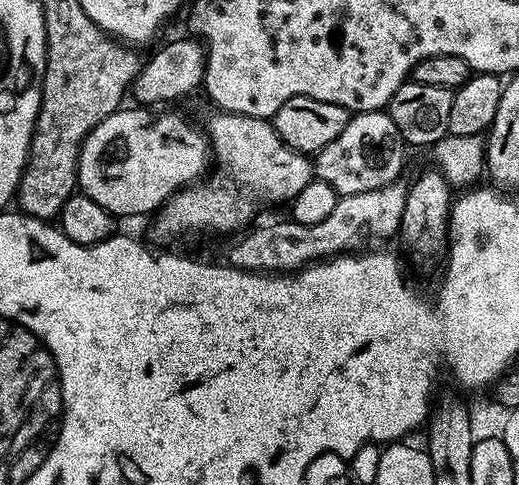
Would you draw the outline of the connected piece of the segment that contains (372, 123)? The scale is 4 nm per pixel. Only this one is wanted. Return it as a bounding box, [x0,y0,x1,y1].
[314,109,405,197]

